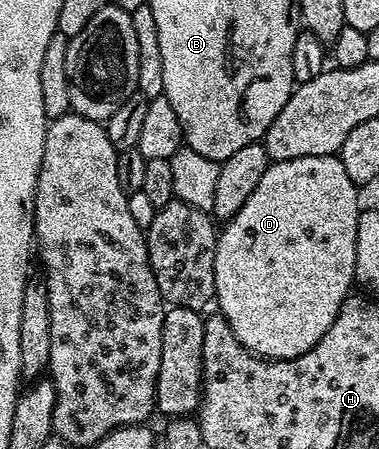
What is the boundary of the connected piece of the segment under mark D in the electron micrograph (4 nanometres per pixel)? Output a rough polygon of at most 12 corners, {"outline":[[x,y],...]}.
{"outline":[[270,163],[220,229],[215,304],[299,358],[355,288],[358,185]]}

